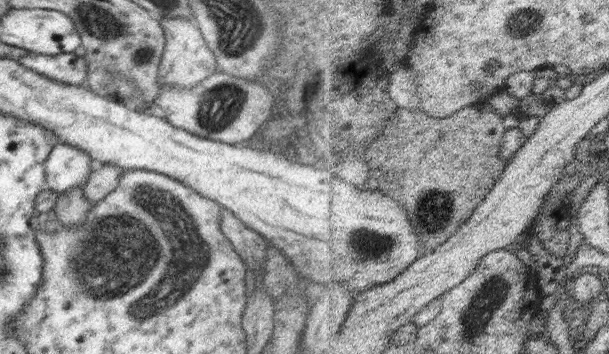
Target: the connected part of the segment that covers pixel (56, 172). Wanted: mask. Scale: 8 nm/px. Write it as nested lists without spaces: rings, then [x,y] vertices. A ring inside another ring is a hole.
[[[56,144],[46,158],[46,188],[58,194],[84,187],[97,164],[83,149],[70,144]]]

